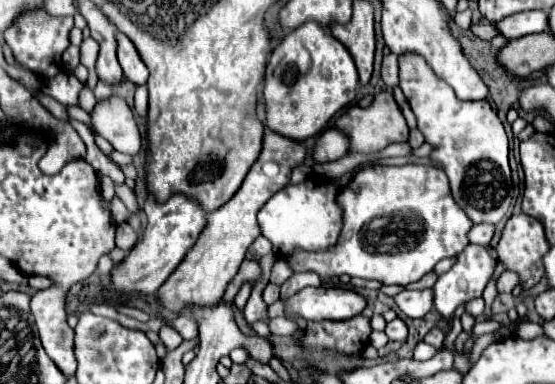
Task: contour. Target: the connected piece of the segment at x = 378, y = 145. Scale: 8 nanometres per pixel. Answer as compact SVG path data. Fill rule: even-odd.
M380 91L374 95L374 101L368 107L348 107L332 125L334 129L342 131L348 135L350 139L350 153L376 153L382 151L384 147L388 147L390 143L400 143L400 141L408 141L408 125L404 121L404 117L400 115L400 109L392 97L392 93Z

